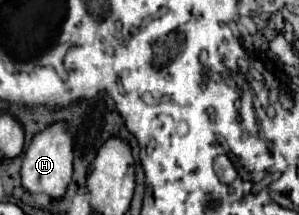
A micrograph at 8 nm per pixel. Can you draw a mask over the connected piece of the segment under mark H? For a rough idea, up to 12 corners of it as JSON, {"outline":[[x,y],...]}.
{"outline":[[66,124],[38,132],[20,170],[30,194],[64,198],[72,180]]}

